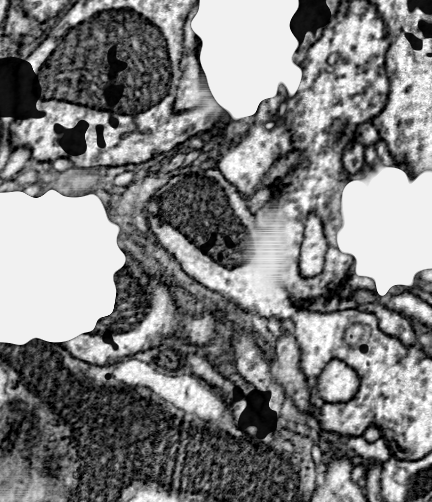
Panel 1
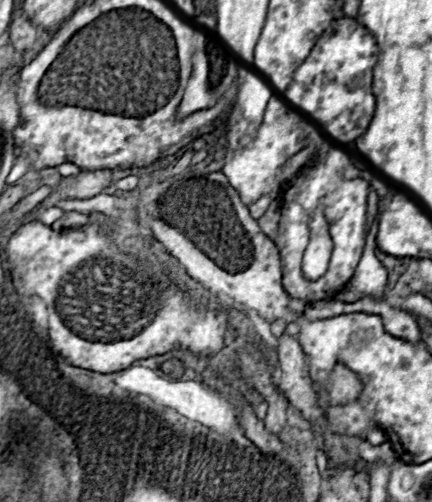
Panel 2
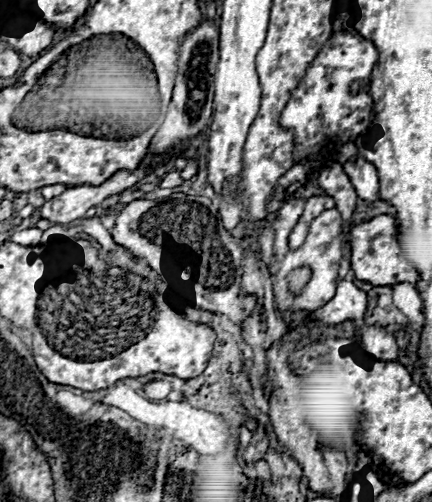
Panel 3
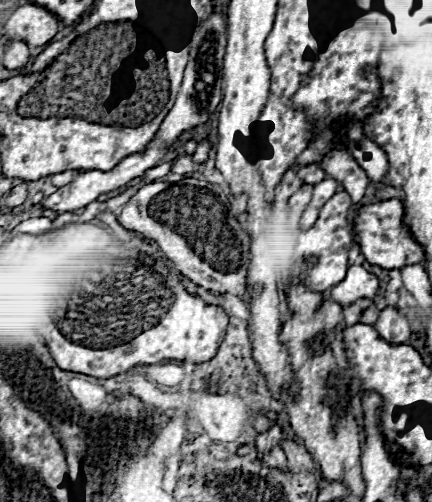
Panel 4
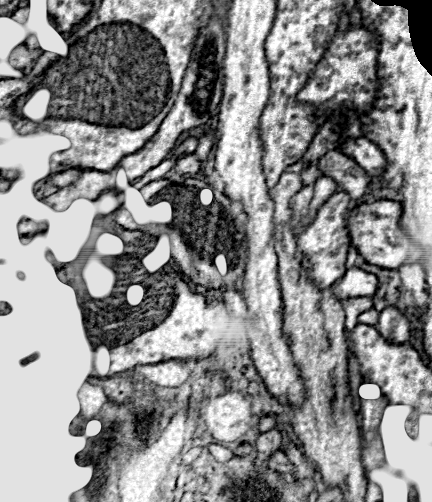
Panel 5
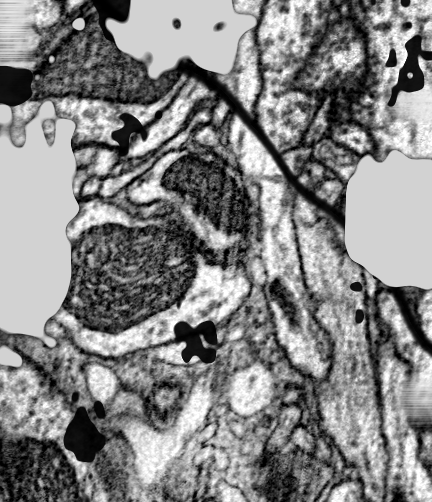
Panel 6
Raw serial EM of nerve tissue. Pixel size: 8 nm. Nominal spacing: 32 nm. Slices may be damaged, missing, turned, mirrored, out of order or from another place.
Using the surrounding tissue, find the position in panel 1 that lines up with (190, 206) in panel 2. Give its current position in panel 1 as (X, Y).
(186, 201)

